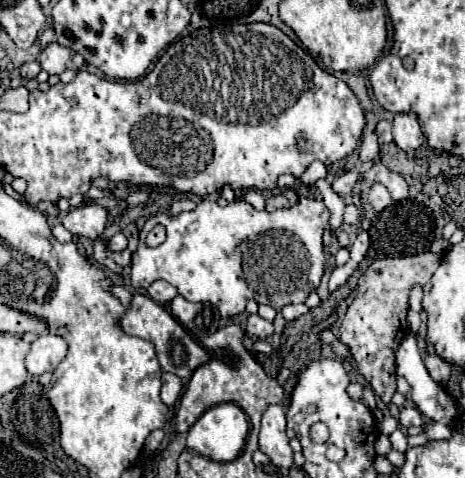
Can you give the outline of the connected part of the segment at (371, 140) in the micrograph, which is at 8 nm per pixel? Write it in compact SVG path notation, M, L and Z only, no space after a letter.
M365 129L363 131L363 143L359 149L359 157L361 157L361 161L369 161L369 159L377 159L377 153L379 153L377 133L373 129Z

